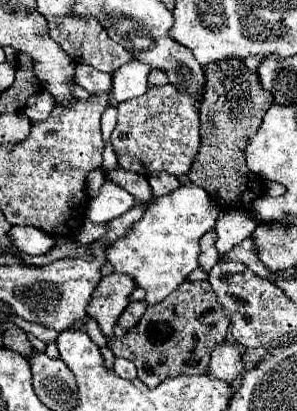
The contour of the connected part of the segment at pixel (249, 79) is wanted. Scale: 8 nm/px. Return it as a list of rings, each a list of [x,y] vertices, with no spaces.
[[[241,57],[209,63],[203,67],[203,71],[205,91],[199,105],[201,147],[195,155],[195,163],[189,169],[189,181],[199,183],[199,187],[203,187],[223,211],[239,209],[243,213],[251,213],[251,203],[259,197],[259,193],[263,193],[263,187],[259,181],[261,177],[247,169],[243,151],[273,103],[271,93],[259,85],[257,73],[251,73]]]

